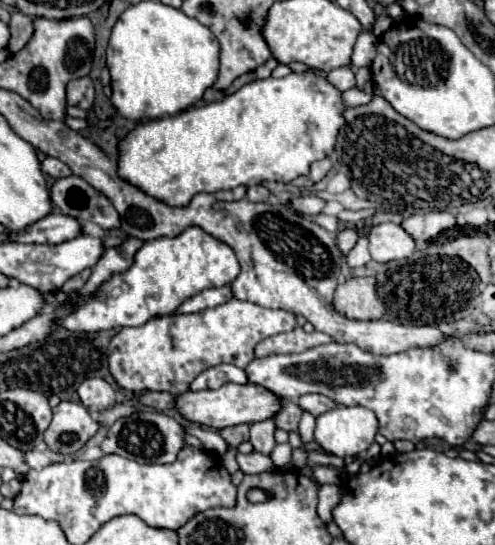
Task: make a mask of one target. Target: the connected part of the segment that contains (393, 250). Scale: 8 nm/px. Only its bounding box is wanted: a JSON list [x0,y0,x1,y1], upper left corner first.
[368,223,414,263]

